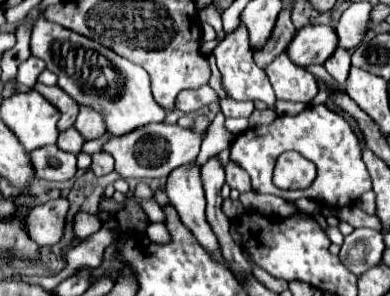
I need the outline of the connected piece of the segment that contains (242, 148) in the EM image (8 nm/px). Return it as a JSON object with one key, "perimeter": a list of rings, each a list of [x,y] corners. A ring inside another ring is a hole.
{"perimeter":[[[326,105],[306,107],[302,113],[298,113],[294,117],[282,115],[282,117],[276,117],[274,123],[268,127],[256,127],[256,129],[244,131],[242,135],[238,135],[234,139],[234,143],[230,147],[230,159],[252,177],[254,191],[272,193],[286,201],[296,201],[300,197],[306,197],[324,207],[340,209],[344,205],[356,203],[358,197],[362,193],[370,191],[370,187],[372,187],[368,169],[362,161],[362,147],[360,147],[360,141],[358,141],[354,129],[342,115],[330,111]],[[284,151],[296,151],[316,165],[318,173],[308,189],[282,191],[272,183],[272,171],[276,165],[276,159]]]}

